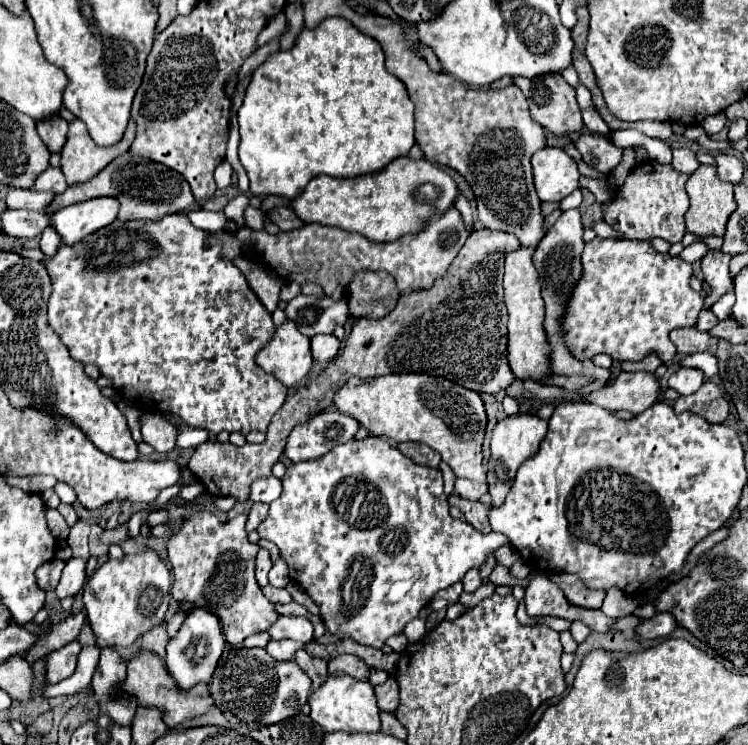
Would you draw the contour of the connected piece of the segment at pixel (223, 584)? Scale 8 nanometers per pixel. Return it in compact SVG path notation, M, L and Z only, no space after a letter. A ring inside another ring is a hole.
M200 510L184 516L184 522L166 542L168 560L172 564L174 586L172 596L182 602L192 602L194 606L208 608L222 622L222 632L228 644L240 644L250 634L268 630L278 612L274 604L262 594L254 578L254 558L260 550L252 544L246 534L246 514L238 514L232 520L218 520L214 512Z

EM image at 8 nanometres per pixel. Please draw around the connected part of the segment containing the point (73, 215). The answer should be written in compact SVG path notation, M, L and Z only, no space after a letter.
M94 198L54 212L50 216L50 226L60 234L66 246L74 246L92 232L114 222L116 214L118 202L114 198Z

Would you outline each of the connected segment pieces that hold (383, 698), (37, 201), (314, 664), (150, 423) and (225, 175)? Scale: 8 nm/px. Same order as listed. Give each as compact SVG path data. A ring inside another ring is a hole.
M388 678L384 684L374 686L376 698L378 698L378 708L384 712L394 712L398 706L398 682L396 678Z
M8 188L6 204L8 208L24 208L24 210L38 210L44 212L52 204L54 194L52 192L38 192L28 188Z
M298 648L296 654L294 654L294 660L298 662L298 666L302 670L306 670L306 674L310 674L312 678L312 686L318 688L318 684L322 684L322 680L326 680L328 676L328 670L326 670L326 660L320 660L320 658L314 658L306 652L306 648Z
M142 412L140 416L142 424L142 436L144 442L150 444L158 452L170 452L176 444L178 428L172 426L166 418L162 418L156 412Z
M224 160L220 166L216 166L214 178L216 178L218 190L226 190L226 188L232 184L232 166Z

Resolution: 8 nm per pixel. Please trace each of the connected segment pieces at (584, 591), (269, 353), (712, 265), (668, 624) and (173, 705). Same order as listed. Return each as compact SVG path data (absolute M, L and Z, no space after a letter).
M554 572L554 574L550 574L550 580L564 590L566 598L574 606L580 606L580 608L600 608L602 602L604 602L606 592L604 590L590 590L590 588L586 588L586 584L576 574Z
M284 320L270 342L256 354L256 364L282 380L288 388L296 386L312 368L310 338L304 336L292 320Z
M708 250L700 260L702 262L702 272L704 272L704 282L712 290L704 298L706 308L710 308L714 300L718 300L722 294L726 294L732 288L732 278L730 278L730 272L728 272L730 258L732 256L724 254L722 250Z
M658 612L654 614L650 620L642 620L642 624L636 628L636 634L640 638L662 638L662 636L668 636L672 634L674 630L674 618L670 618L666 612Z
M138 650L136 656L132 656L128 660L128 676L120 684L120 692L128 694L128 696L134 696L138 700L138 706L160 708L168 728L176 728L184 720L196 718L200 714L206 714L214 706L214 700L210 696L208 684L198 684L198 686L194 686L190 690L182 690L174 682L174 678L170 676L170 672L166 668L166 662L156 652L150 652L150 650Z

